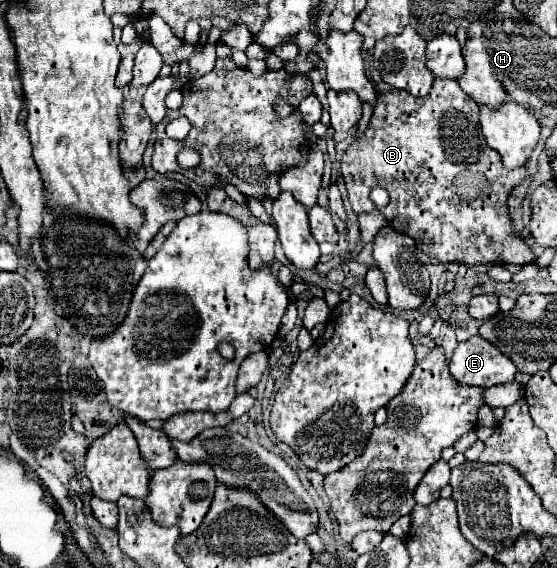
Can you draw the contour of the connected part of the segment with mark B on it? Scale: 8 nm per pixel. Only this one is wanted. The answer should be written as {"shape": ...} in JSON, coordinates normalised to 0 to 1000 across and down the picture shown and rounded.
{"shape":[[[779,141],[779,151],[765,173],[747,173],[729,158],[700,158],[679,169],[664,222],[654,239],[636,246],[614,278],[614,313],[625,335],[632,370],[668,373],[675,363],[664,352],[664,338],[686,327],[700,342],[697,363],[686,366],[697,394],[743,419],[750,440],[790,461],[819,465],[873,465],[873,461],[959,461],[952,433],[919,412],[919,387],[912,380],[908,352],[916,335],[944,313],[944,296],[908,299],[887,264],[873,257],[858,215],[858,183],[826,155],[815,141]]]}

